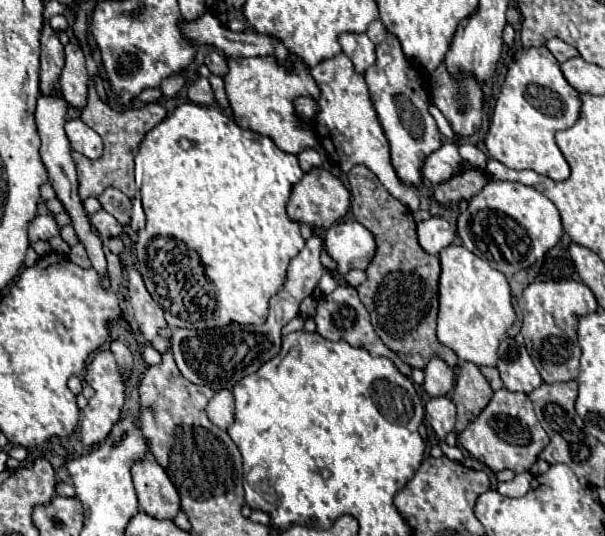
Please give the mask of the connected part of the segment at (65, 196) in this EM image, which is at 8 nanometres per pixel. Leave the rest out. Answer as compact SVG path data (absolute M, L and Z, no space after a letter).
M54 93L54 95L40 95L38 97L38 103L36 103L36 111L34 111L34 117L36 117L36 127L38 127L38 135L40 135L40 155L42 155L42 161L48 169L48 175L50 175L50 185L56 189L56 195L58 199L64 203L64 207L68 209L70 213L70 219L72 219L72 225L80 237L80 241L84 243L86 251L88 251L88 257L90 257L90 263L94 269L98 269L98 273L106 273L106 257L102 253L102 241L100 237L96 237L90 229L90 221L88 221L88 215L82 207L82 201L78 197L78 181L76 181L76 165L72 161L72 147L70 147L70 141L64 133L64 123L66 123L66 111L68 111L68 103L66 99L60 95L60 93Z

